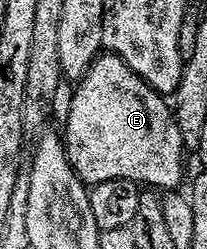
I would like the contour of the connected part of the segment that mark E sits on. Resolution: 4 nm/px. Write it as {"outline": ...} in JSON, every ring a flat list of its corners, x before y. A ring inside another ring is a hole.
{"outline":[[105,51,97,56,76,82,70,115,63,126,65,150,79,179,89,187,107,179,127,179,157,191,176,190,180,186,177,184,185,177,186,148,170,102,165,101,168,100,153,90,138,73,131,71,119,55]]}

